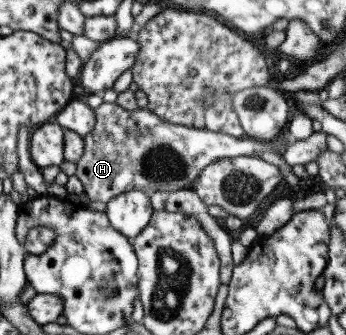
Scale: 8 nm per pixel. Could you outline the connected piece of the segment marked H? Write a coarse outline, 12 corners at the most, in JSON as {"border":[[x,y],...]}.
{"border":[[100,103],[74,177],[89,201],[184,190],[284,141]]}

